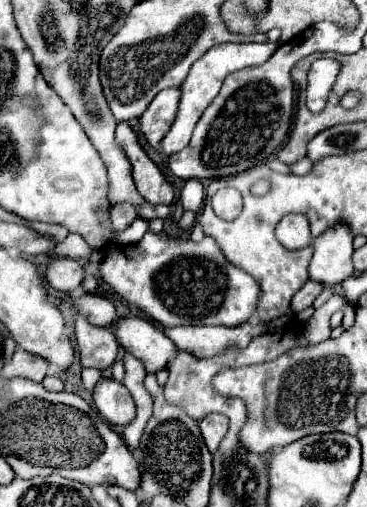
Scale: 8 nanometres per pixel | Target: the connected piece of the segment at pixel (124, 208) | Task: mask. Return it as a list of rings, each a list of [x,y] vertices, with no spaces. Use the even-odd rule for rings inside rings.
[[[128,203],[112,205],[112,209],[110,209],[110,221],[112,221],[112,225],[114,225],[116,231],[124,231],[134,219],[136,219],[136,209],[130,207]]]

